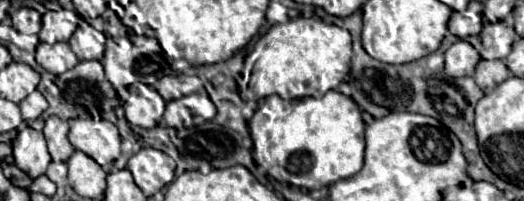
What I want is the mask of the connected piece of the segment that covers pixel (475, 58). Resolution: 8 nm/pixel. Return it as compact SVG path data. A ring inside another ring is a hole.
M457 41L445 51L445 73L449 77L469 77L473 75L479 61L481 57L473 49L473 45Z

